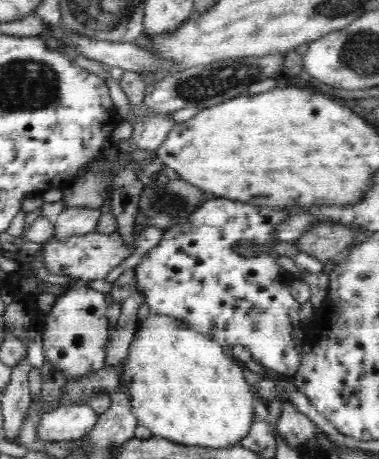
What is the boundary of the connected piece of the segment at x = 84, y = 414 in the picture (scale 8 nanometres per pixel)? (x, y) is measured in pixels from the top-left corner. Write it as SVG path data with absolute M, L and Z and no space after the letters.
M89 404L62 405L52 412L43 414L40 439L78 440L88 435L98 424L101 414L96 413Z

